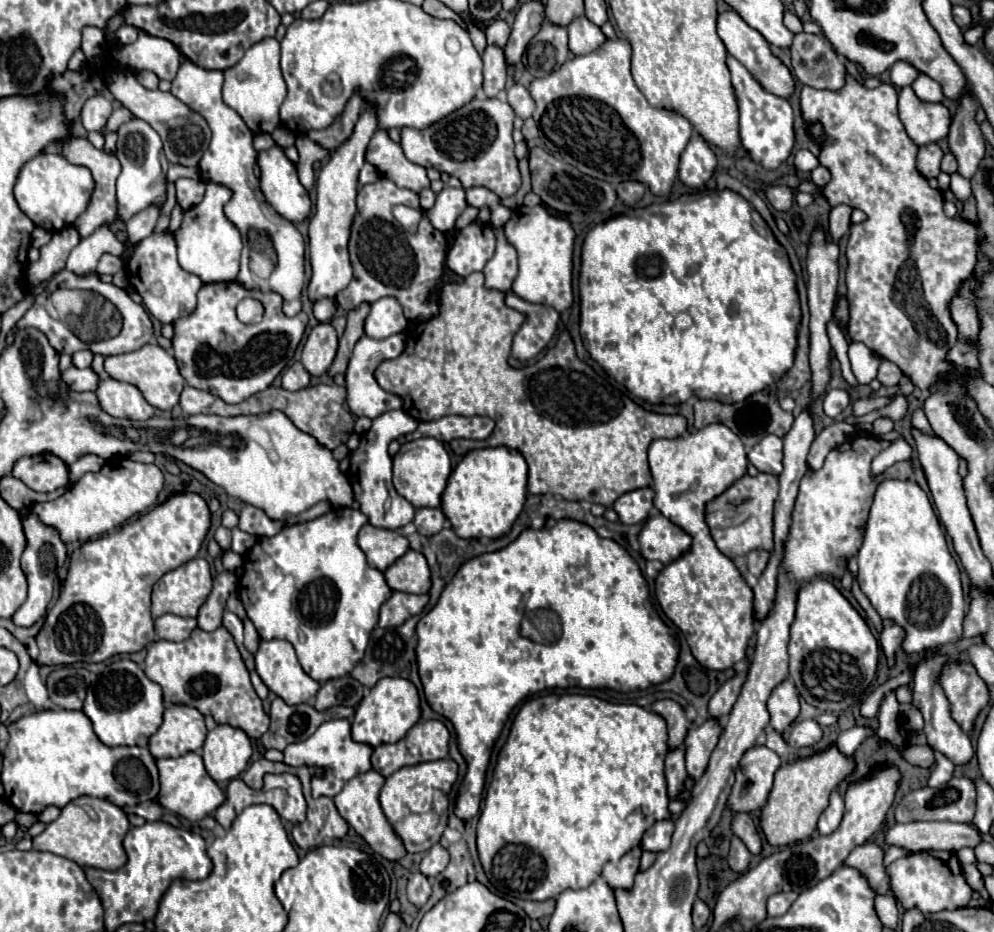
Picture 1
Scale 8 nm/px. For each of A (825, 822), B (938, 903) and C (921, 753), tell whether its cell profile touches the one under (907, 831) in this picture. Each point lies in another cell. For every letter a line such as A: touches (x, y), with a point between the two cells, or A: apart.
A: apart
B: touches (935, 850)
C: apart

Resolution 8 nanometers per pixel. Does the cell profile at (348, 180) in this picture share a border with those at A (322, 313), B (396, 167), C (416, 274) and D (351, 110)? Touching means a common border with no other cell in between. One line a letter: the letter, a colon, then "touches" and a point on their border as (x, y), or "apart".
A: touches (324, 297)
B: touches (368, 144)
C: touches (348, 243)
D: touches (352, 131)

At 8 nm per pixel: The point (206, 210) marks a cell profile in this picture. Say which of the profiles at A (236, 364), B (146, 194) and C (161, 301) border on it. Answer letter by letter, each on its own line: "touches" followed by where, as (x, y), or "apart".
A: touches (219, 281)
B: apart
C: touches (180, 264)

